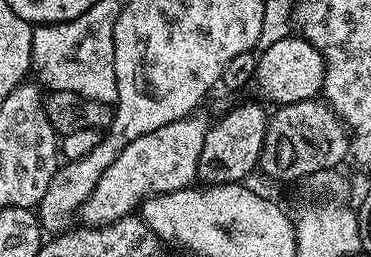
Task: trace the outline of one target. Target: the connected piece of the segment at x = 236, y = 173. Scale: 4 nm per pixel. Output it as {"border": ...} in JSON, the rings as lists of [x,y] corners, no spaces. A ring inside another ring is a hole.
{"border":[[[237,104],[230,112],[223,113],[217,121],[214,119],[210,123],[197,167],[197,180],[202,185],[240,184],[248,181],[252,172],[258,171],[270,113],[264,112],[260,108],[262,105],[257,104]]]}

